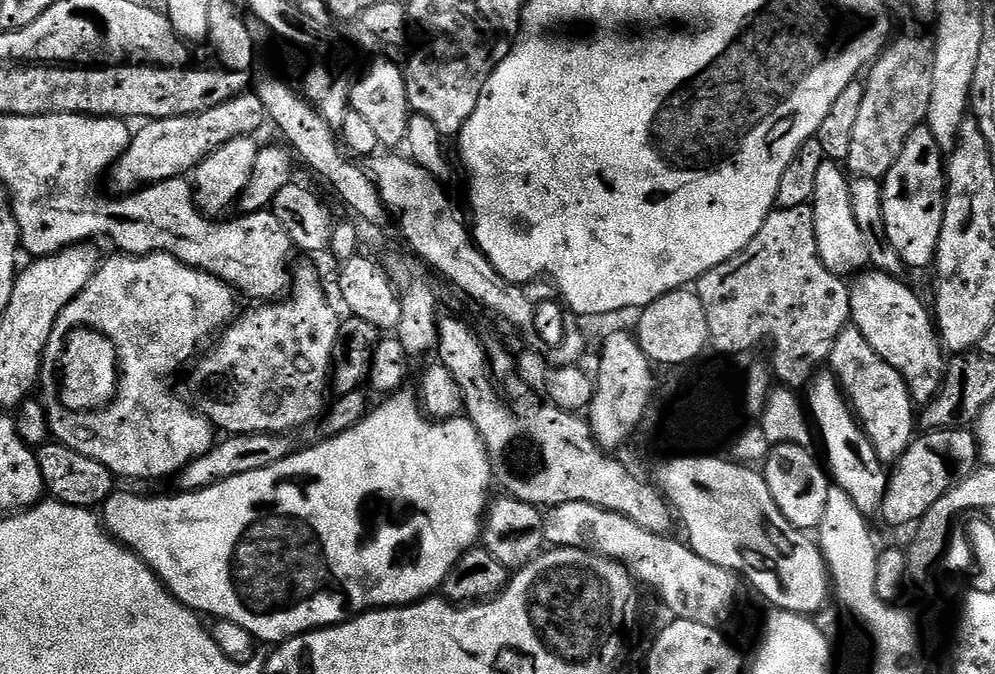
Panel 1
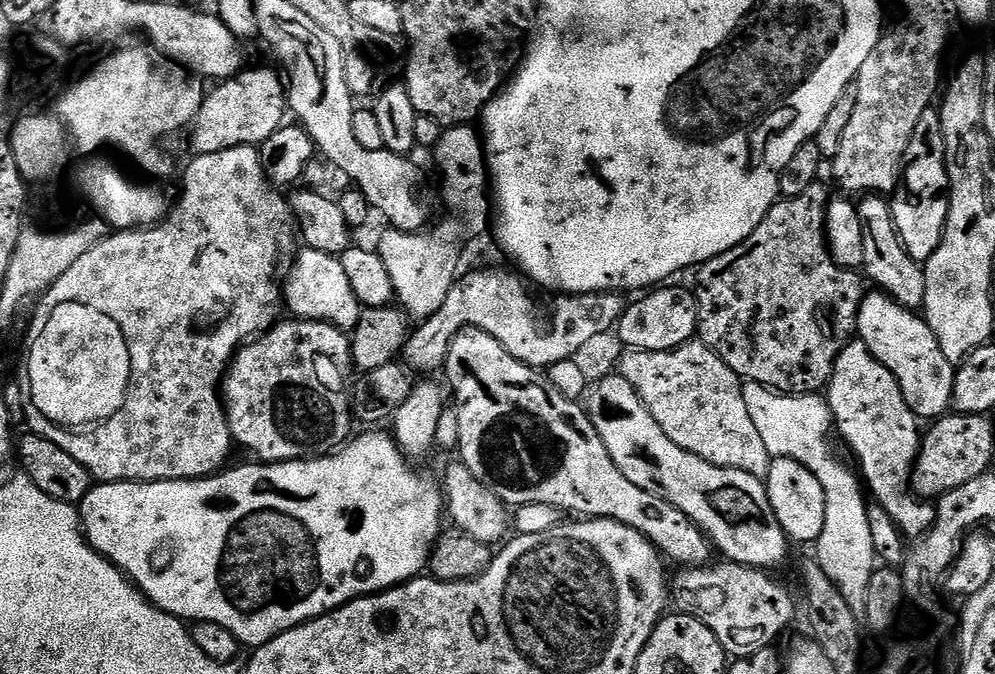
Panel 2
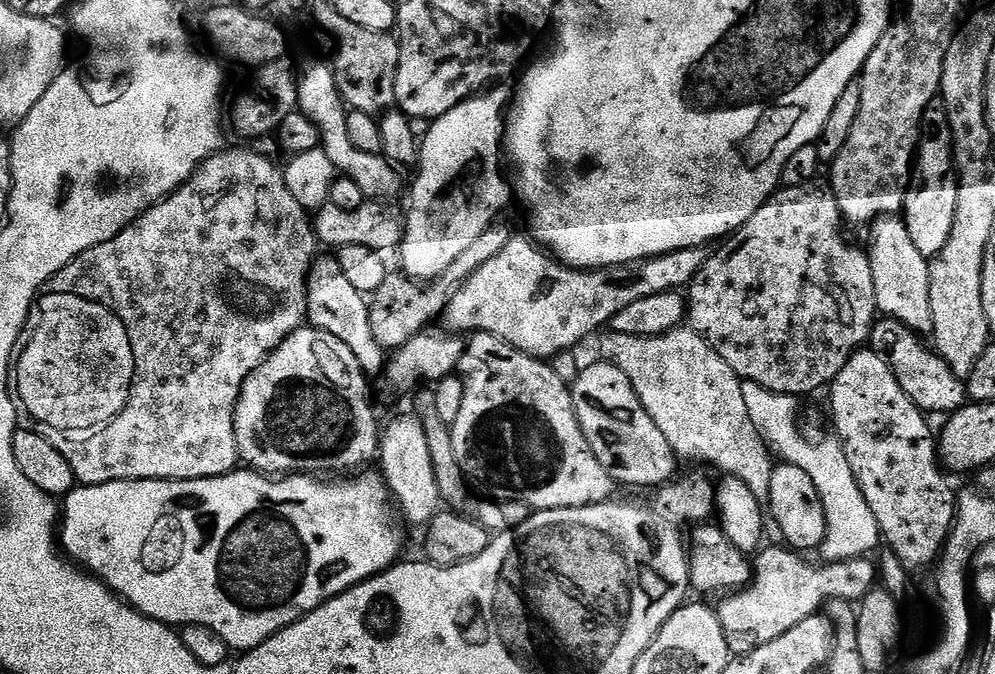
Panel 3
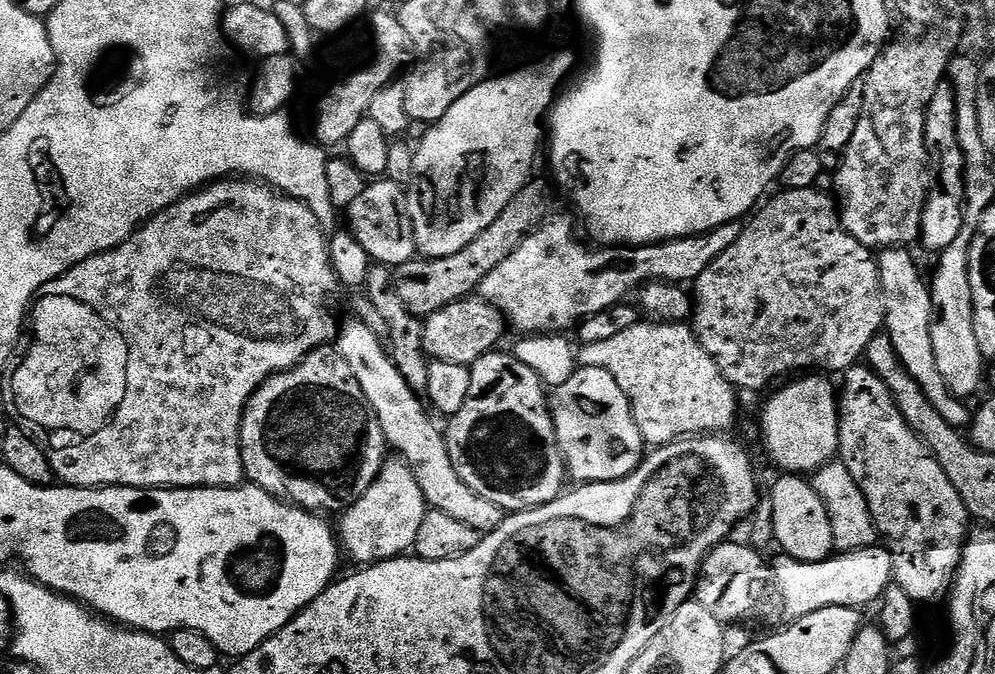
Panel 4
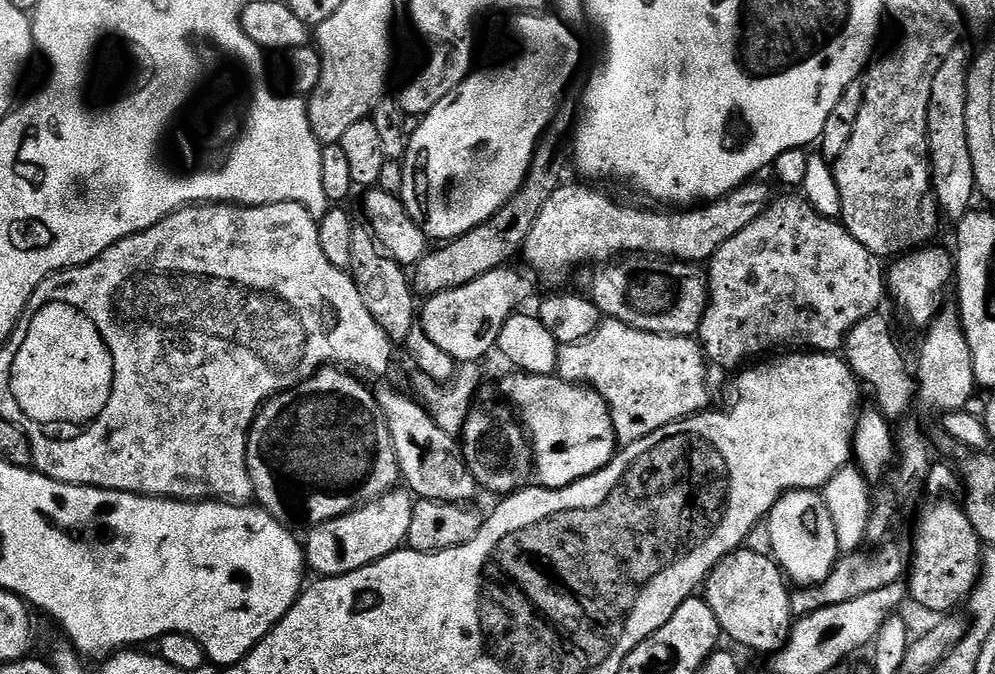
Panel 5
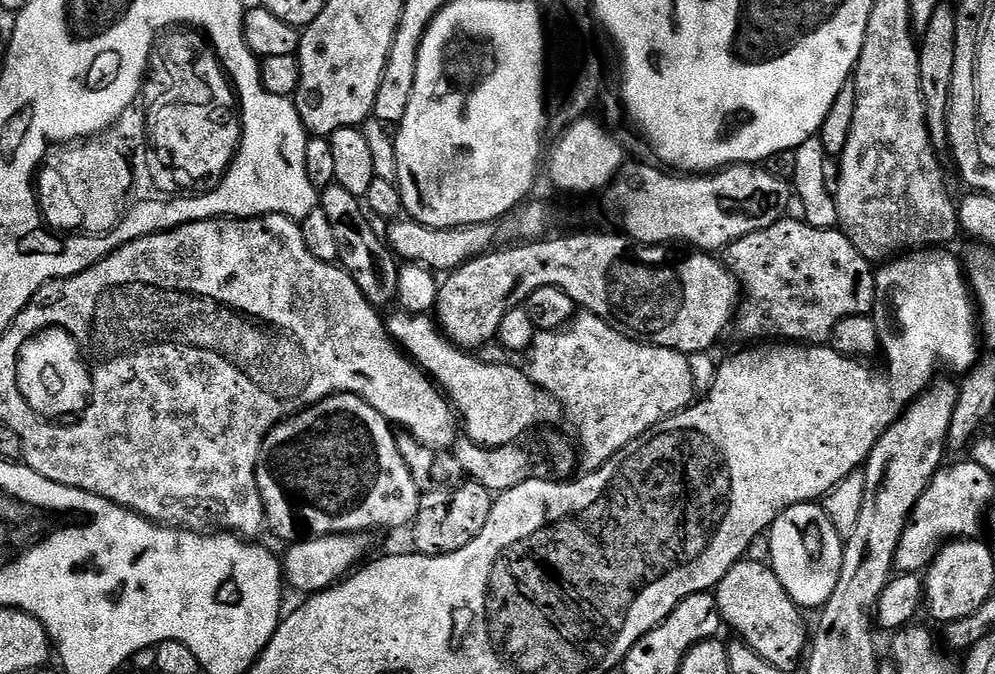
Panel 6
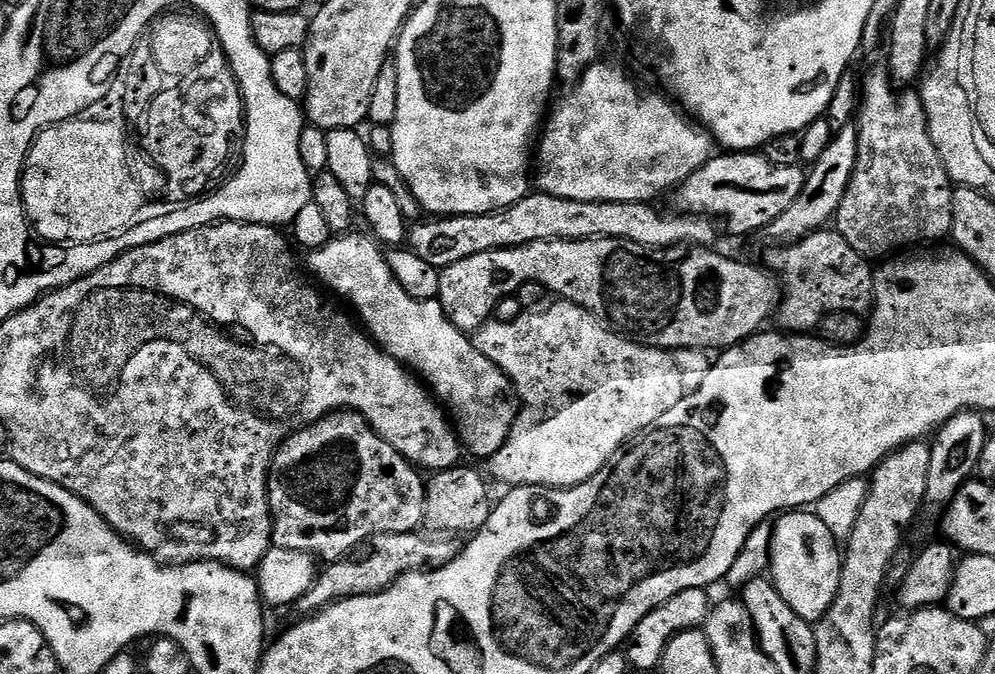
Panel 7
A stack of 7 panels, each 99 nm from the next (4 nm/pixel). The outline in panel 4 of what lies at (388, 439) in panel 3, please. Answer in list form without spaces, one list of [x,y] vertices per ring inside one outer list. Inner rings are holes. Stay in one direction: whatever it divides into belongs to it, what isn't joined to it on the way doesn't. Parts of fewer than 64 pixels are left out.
[[[399,458],[385,459],[370,490],[366,490],[366,494],[362,494],[358,502],[344,509],[339,517],[338,539],[347,559],[349,556],[356,566],[367,566],[403,557],[407,548],[408,551],[415,549],[418,529],[429,510],[422,494],[422,486],[418,486],[407,464]]]

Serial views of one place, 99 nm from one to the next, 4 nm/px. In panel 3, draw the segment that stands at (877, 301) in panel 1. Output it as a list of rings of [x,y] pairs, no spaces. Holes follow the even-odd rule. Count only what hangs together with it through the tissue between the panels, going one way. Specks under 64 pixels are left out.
[[[880,318],[872,325],[871,351],[877,352],[887,360],[894,378],[898,378],[898,386],[906,390],[906,398],[910,398],[910,402],[914,402],[914,406],[918,406],[925,414],[957,412],[966,403],[965,381],[956,376],[954,370],[950,370],[950,366],[940,357],[939,352],[929,345],[928,349],[924,344],[927,343],[921,337],[906,326],[902,326],[897,320]]]

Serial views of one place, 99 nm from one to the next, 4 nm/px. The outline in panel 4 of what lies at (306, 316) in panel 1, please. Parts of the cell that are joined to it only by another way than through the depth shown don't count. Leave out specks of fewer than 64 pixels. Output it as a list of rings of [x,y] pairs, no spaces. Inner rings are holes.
[[[332,346],[315,348],[299,364],[272,376],[248,399],[240,427],[240,449],[244,475],[251,483],[271,496],[317,514],[340,514],[358,502],[378,478],[386,459],[382,426],[378,426],[366,394],[358,386],[354,370],[346,366],[346,358]]]

